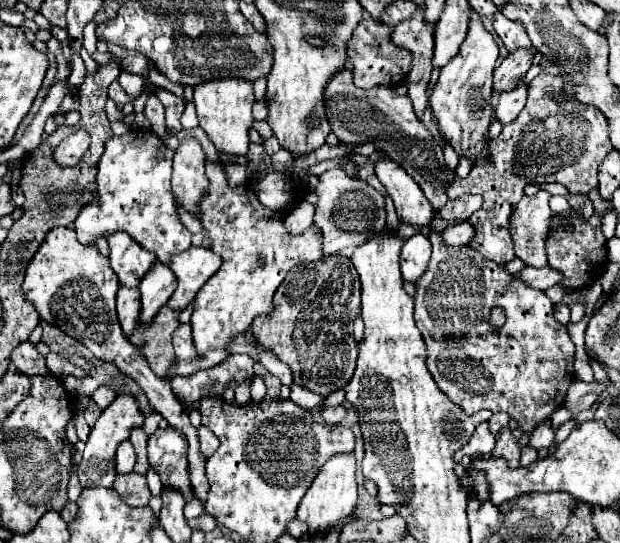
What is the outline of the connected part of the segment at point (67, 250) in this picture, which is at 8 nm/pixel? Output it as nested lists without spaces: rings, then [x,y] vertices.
[[[53,228],[45,242],[35,252],[33,260],[27,266],[25,282],[21,286],[23,298],[35,306],[39,316],[63,330],[67,336],[85,344],[99,360],[115,364],[123,374],[129,374],[147,394],[149,404],[169,422],[171,428],[181,430],[189,442],[189,474],[193,496],[205,502],[207,498],[207,478],[205,478],[205,460],[199,452],[199,432],[189,422],[189,410],[185,410],[179,400],[171,392],[171,384],[159,380],[155,372],[151,372],[147,360],[137,352],[137,348],[123,336],[117,312],[115,312],[115,296],[119,290],[119,280],[111,270],[107,258],[99,254],[95,246],[83,246],[75,238],[73,228]]]

